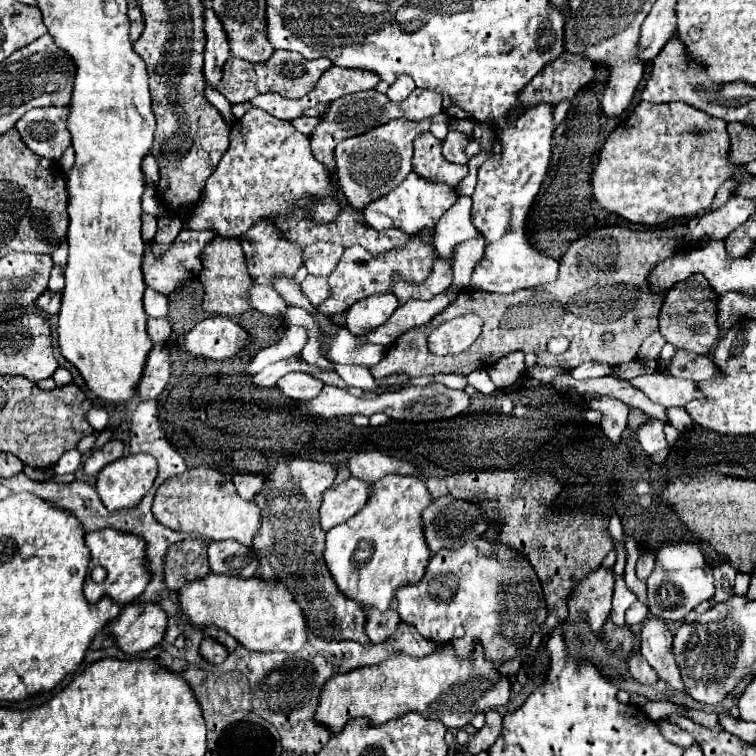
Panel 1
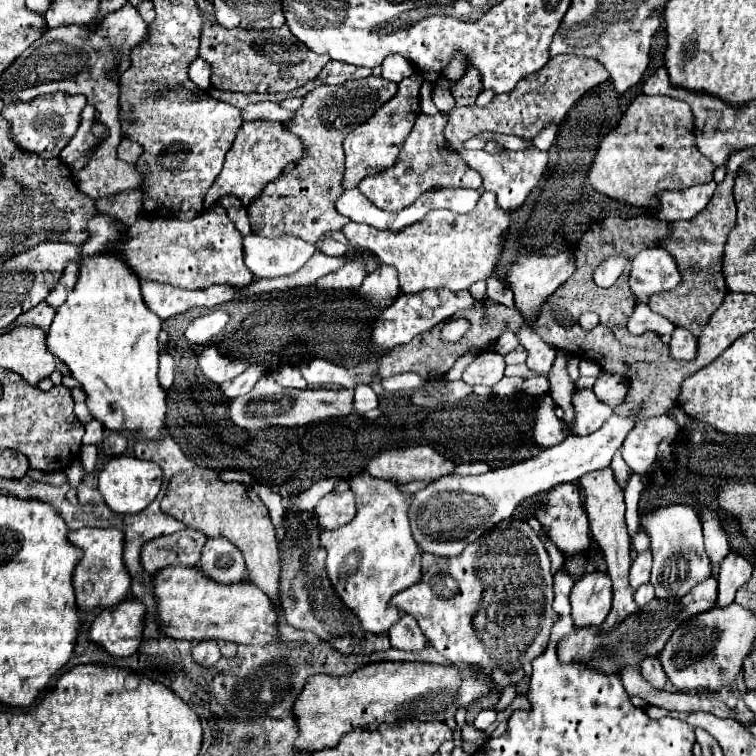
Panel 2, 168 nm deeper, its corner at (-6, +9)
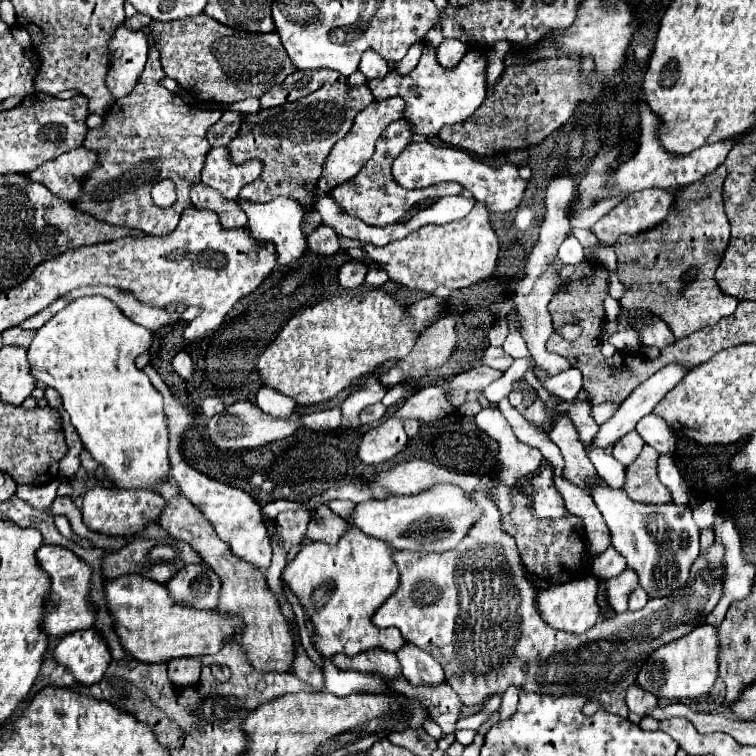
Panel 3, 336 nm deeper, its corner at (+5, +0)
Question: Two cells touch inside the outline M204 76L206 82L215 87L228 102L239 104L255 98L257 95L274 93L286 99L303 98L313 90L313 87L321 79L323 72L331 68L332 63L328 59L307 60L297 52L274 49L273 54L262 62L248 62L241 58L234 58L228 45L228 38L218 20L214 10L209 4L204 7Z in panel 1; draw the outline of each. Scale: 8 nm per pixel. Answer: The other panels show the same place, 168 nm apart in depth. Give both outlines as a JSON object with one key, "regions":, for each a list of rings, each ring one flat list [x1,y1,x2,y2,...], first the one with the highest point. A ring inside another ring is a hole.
{"regions":[[[209,4,204,7,204,76,206,82,216,87,222,77,222,64,230,58,228,38]],[[274,49,271,57,262,62,248,62,230,55,225,64,222,64,222,77,215,88,231,105,250,101,255,96,266,93,281,95,286,99,299,99,313,90,323,72,331,68,331,65,328,59,307,60,297,52,282,49]]]}

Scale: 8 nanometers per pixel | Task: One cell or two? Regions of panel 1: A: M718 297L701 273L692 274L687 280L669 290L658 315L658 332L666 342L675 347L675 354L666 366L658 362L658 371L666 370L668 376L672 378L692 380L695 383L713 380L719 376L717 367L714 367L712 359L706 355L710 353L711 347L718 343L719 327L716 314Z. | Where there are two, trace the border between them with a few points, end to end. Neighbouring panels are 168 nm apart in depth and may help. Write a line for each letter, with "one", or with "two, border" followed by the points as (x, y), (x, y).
A: two, border (675, 349), (684, 348), (688, 351), (705, 355)

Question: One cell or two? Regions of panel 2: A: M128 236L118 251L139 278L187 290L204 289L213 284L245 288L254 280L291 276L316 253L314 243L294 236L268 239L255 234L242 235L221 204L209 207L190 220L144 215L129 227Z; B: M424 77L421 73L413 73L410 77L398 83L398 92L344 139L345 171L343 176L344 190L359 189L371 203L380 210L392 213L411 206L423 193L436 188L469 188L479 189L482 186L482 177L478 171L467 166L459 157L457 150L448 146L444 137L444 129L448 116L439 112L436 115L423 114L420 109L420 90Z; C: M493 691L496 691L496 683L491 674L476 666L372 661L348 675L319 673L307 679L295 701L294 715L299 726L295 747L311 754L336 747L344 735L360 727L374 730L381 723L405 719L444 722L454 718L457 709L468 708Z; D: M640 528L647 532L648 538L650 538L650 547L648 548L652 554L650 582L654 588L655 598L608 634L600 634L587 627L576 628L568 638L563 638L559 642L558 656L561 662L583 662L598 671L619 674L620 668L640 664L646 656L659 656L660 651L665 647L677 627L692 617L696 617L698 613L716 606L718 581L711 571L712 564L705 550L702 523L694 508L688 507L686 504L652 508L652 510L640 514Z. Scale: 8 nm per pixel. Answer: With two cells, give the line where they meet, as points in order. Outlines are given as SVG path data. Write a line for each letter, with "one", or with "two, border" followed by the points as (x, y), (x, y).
A: two, border (244, 236), (242, 239), (243, 262), (254, 279)
B: two, border (421, 112), (415, 119), (394, 164), (385, 170), (368, 175), (356, 187)
C: one
D: two, border (712, 576), (699, 582), (683, 598), (655, 598)

